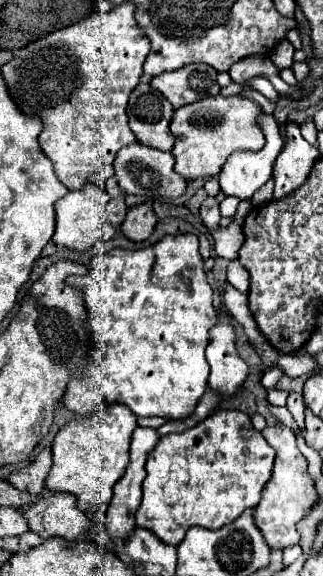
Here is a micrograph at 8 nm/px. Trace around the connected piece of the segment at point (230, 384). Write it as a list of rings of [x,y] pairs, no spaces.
[[[228,310],[218,312],[218,322],[210,328],[210,344],[206,348],[206,360],[210,364],[208,384],[224,398],[232,396],[246,380],[250,368],[236,352],[236,328]]]

